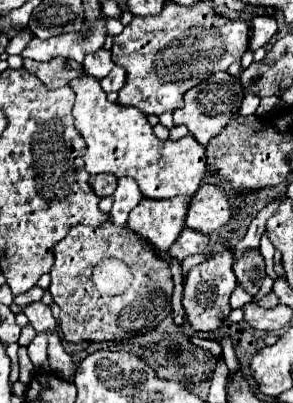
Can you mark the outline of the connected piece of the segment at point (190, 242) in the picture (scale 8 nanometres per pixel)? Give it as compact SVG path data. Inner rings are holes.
M183 229L181 231L181 237L175 241L175 245L167 251L171 257L183 261L185 257L189 255L199 255L199 253L205 253L205 245L209 243L209 235L207 233L197 233L193 229Z

